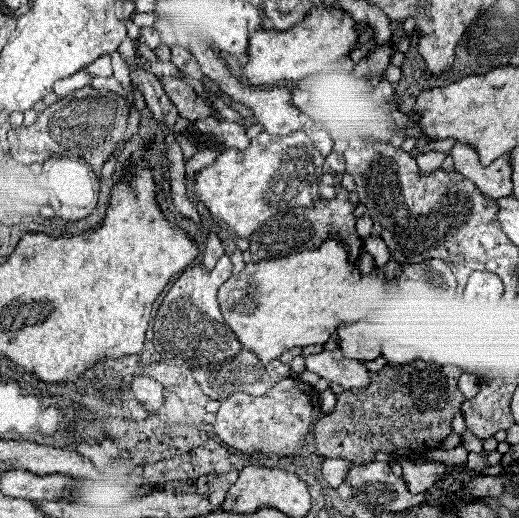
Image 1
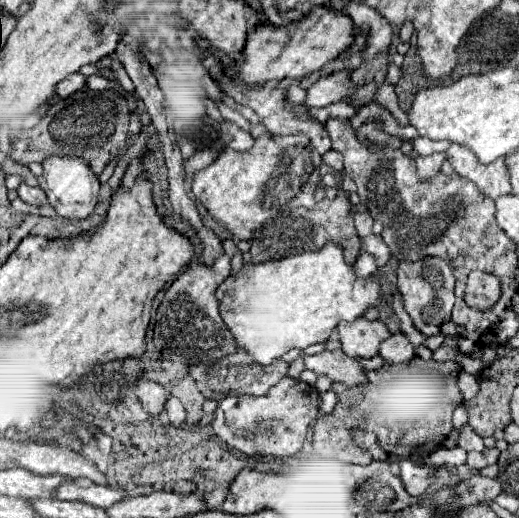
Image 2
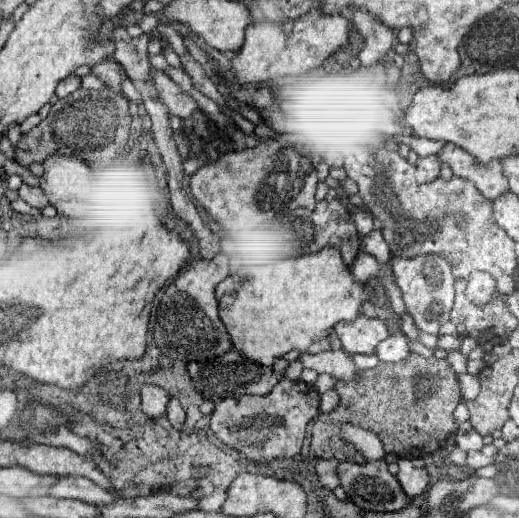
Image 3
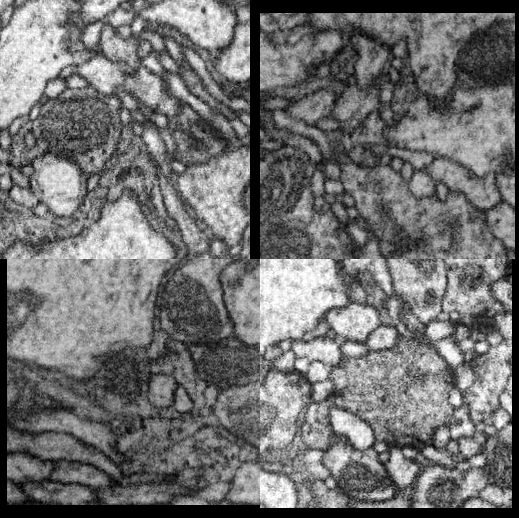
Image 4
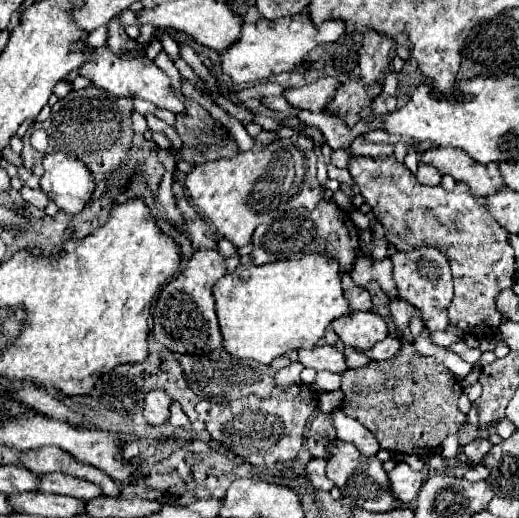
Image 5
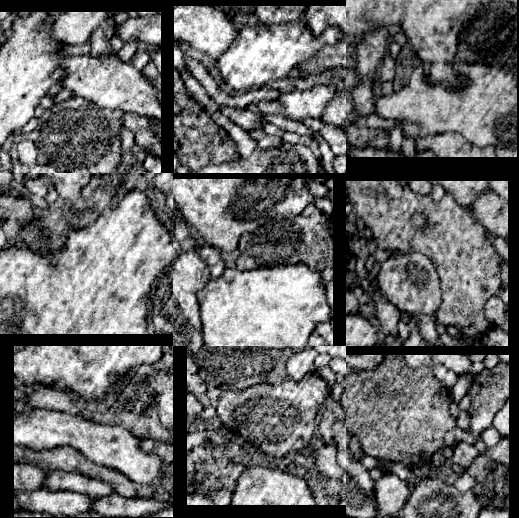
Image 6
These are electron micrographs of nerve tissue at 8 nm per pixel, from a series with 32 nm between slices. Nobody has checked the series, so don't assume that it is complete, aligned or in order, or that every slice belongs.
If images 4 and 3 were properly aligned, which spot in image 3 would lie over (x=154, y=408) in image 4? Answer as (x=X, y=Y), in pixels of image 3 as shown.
(x=148, y=421)

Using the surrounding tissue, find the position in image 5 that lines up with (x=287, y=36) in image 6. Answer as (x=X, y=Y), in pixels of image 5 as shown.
(x=286, y=31)

